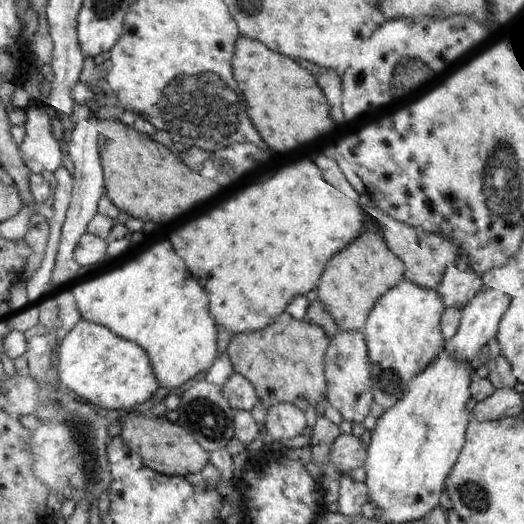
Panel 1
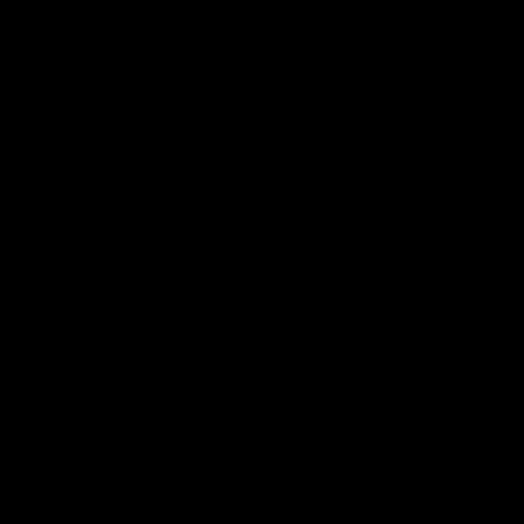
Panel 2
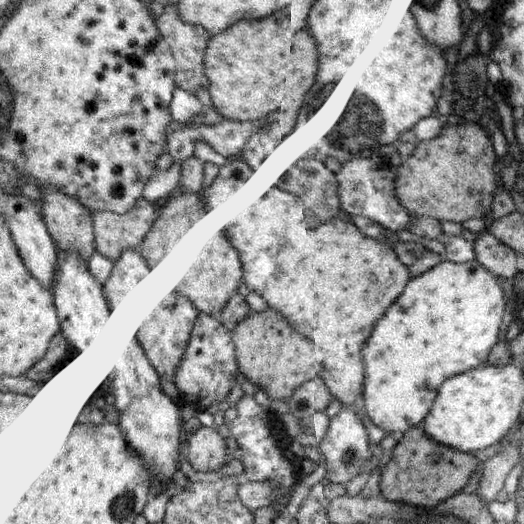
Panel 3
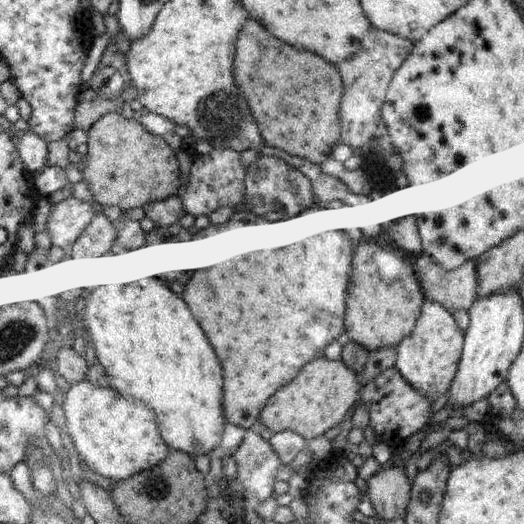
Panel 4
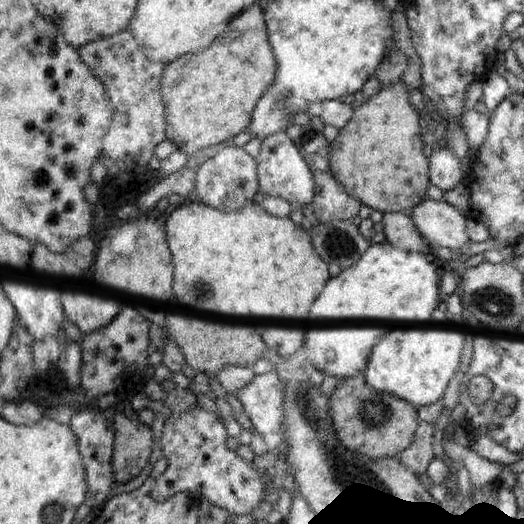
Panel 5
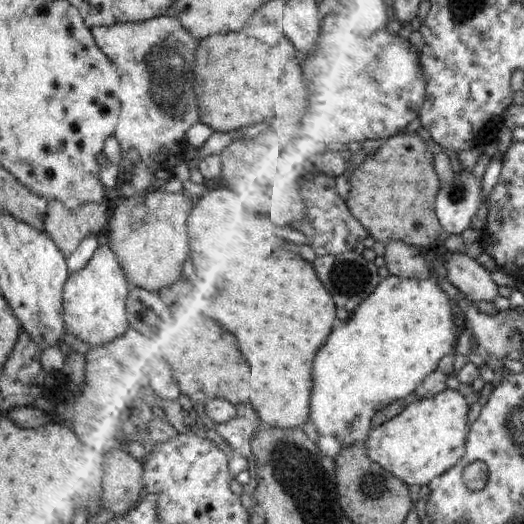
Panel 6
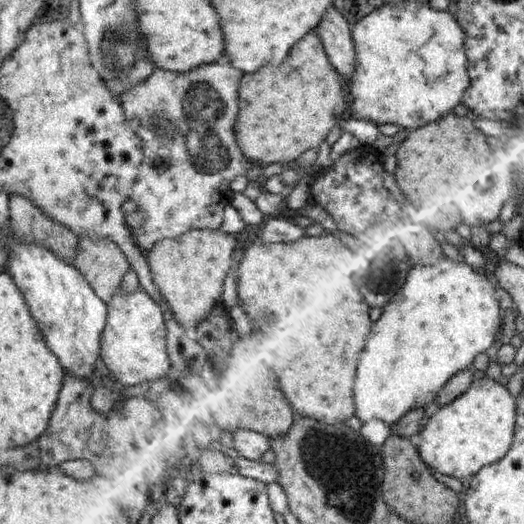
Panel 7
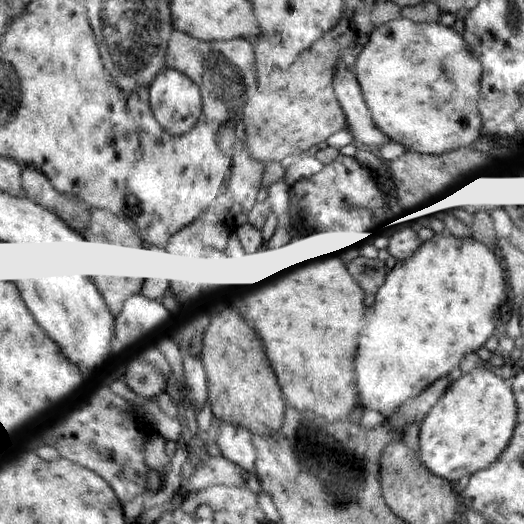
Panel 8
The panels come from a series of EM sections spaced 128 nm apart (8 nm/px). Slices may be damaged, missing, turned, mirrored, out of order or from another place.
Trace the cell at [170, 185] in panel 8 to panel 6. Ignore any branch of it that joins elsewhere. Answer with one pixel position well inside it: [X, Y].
[154, 58]

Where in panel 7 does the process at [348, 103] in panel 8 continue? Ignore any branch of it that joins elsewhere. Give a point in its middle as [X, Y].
[333, 32]

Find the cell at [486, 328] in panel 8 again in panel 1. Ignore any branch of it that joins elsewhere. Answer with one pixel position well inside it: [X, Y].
[127, 276]

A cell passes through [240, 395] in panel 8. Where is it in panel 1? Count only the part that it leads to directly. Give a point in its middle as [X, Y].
[284, 364]

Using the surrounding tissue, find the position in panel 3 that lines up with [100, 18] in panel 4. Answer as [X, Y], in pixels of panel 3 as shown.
[474, 14]

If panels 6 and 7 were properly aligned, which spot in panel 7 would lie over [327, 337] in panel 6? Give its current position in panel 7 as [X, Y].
[362, 336]

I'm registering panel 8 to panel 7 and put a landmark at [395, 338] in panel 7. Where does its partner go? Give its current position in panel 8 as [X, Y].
[387, 327]

